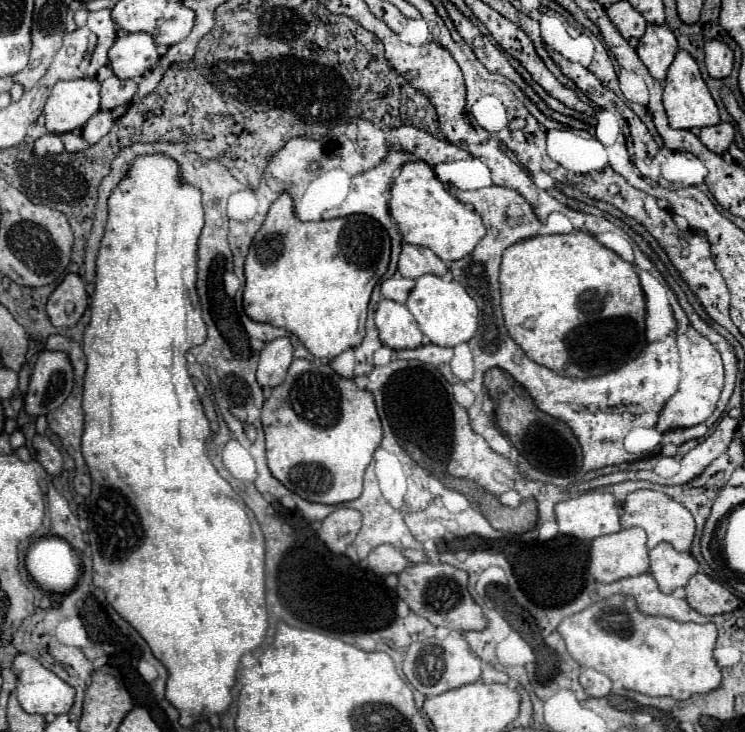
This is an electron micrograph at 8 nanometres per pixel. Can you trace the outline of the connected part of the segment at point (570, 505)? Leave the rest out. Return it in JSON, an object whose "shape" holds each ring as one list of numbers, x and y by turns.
{"shape":[[587,491,579,497,557,503,559,531,591,541,599,535,621,531,621,509,617,499,605,491]]}

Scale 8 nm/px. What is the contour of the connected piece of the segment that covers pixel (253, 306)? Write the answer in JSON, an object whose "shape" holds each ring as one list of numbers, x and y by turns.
{"shape":[[281,193,269,207,261,229,253,237,245,261,245,313,253,321,265,321,297,335,311,355,333,359,345,349,357,347,363,341,371,291,387,271,389,253,389,233,375,219,367,215,349,215,329,221,301,221,295,215,291,195]]}

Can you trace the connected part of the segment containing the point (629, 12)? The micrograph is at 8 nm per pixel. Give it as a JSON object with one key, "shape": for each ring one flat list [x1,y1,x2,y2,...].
{"shape":[[617,1,609,5,607,15,625,39,631,39,631,37,639,39,647,29,645,17,639,11,635,11,627,1]]}

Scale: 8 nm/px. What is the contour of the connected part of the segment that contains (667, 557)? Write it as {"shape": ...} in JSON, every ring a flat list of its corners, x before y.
{"shape":[[659,543,649,551,651,575,659,583,663,593,673,593,677,587,689,583,689,579,699,571,699,563,691,553,679,553,671,543]]}

